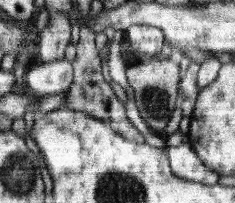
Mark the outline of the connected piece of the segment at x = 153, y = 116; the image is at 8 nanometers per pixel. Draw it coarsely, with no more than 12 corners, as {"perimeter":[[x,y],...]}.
{"perimeter":[[180,65],[126,69],[142,120],[163,135],[178,104]]}

